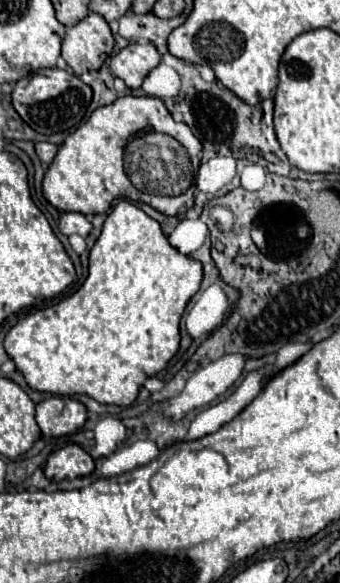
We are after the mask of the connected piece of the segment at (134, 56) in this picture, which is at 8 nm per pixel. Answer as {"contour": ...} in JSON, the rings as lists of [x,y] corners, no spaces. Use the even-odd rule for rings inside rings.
{"contour":[[[151,42],[145,44],[129,44],[119,54],[115,54],[109,62],[111,72],[121,78],[127,88],[139,88],[143,78],[161,62],[161,54]]]}

